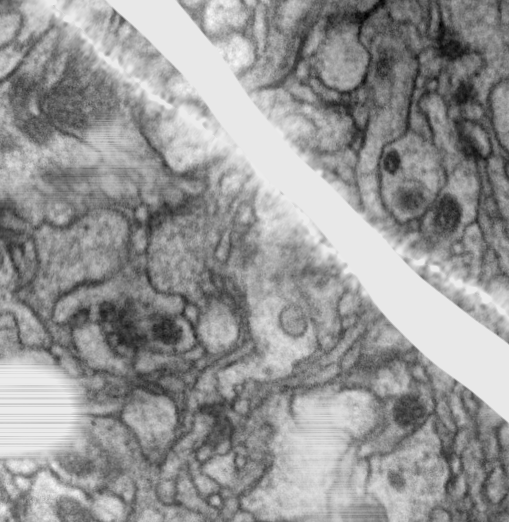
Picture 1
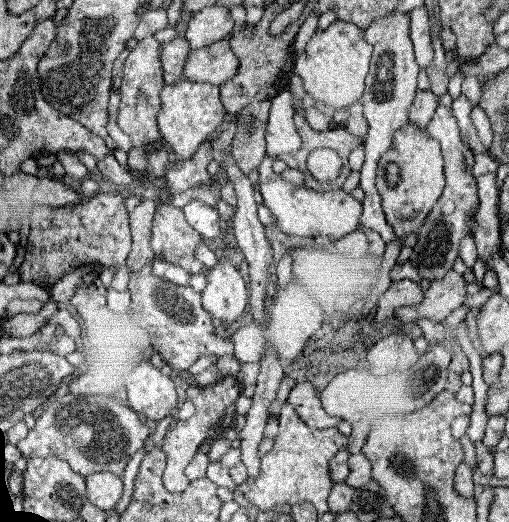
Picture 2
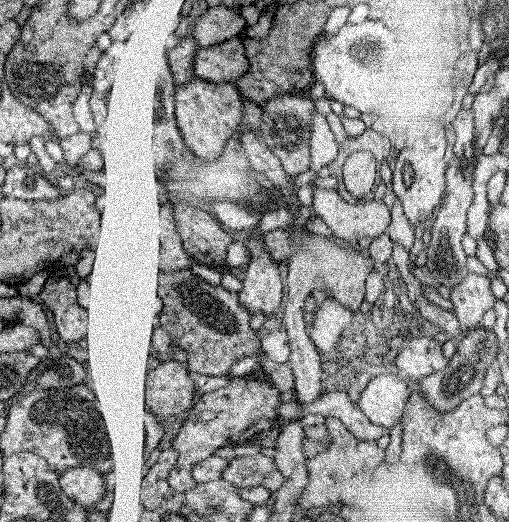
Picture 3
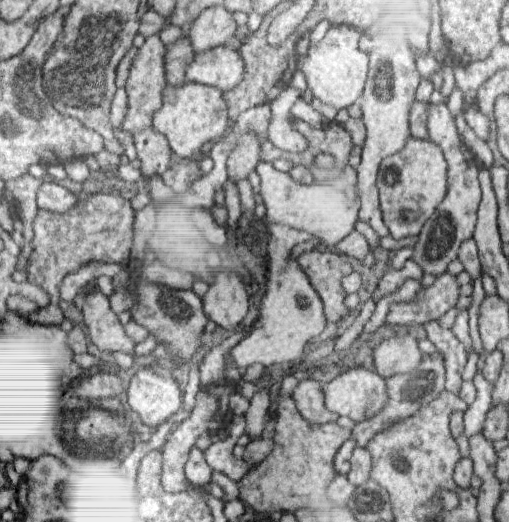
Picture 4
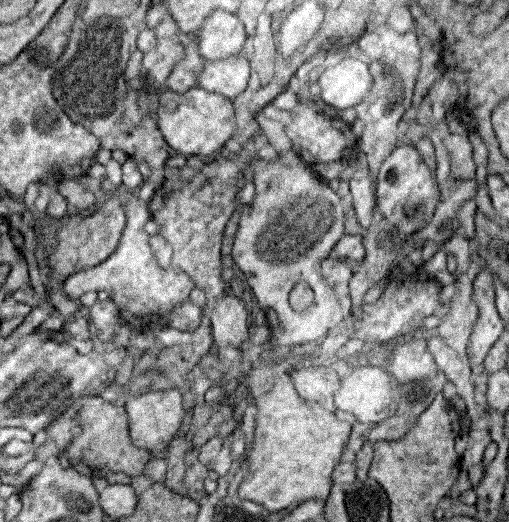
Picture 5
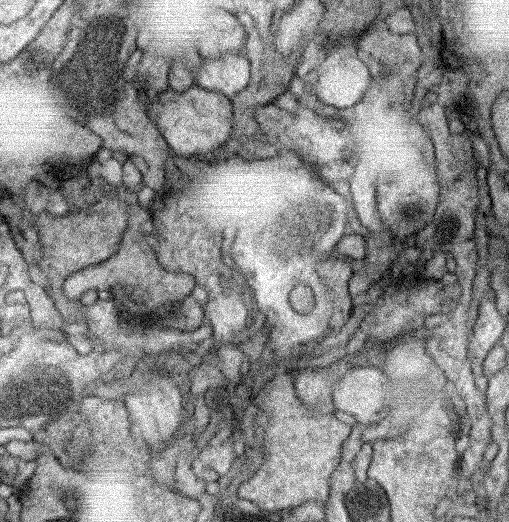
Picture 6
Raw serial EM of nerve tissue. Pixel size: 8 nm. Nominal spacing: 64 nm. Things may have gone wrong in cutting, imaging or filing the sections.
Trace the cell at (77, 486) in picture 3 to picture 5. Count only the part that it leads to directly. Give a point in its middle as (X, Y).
(118, 501)

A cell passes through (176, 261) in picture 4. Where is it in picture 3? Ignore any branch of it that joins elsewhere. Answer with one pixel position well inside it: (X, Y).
(204, 241)

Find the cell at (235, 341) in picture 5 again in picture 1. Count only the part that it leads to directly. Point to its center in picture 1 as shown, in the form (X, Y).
(217, 330)

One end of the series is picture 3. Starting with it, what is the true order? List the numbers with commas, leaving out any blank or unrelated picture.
3, 2, 4, 1, 6, 5

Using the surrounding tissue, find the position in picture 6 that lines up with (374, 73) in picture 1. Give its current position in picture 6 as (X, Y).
(373, 87)

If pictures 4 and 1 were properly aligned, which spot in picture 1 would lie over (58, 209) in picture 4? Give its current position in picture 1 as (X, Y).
(59, 221)

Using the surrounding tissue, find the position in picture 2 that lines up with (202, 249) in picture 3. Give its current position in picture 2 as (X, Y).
(169, 244)

